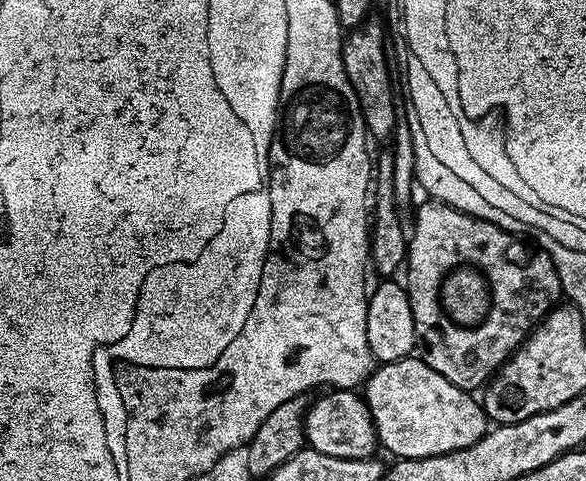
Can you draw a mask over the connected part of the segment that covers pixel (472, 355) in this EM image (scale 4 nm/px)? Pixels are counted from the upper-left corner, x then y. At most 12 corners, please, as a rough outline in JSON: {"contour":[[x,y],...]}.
{"contour":[[446,202],[404,281],[425,363],[484,387],[562,297],[549,255]]}

